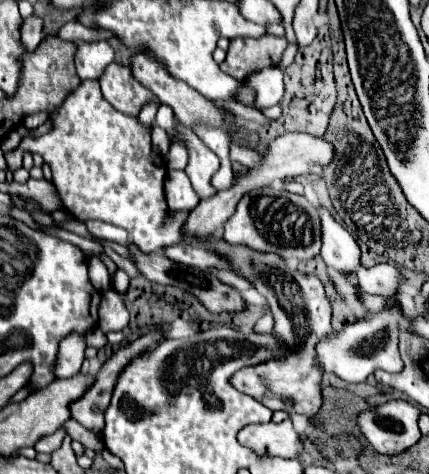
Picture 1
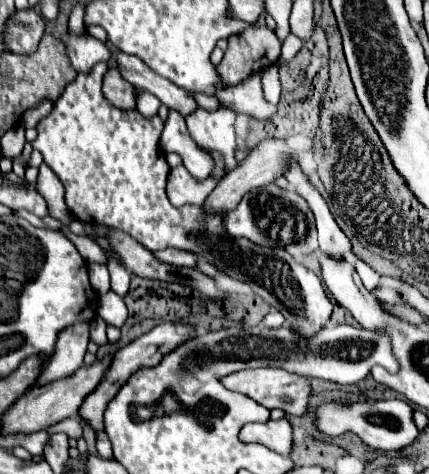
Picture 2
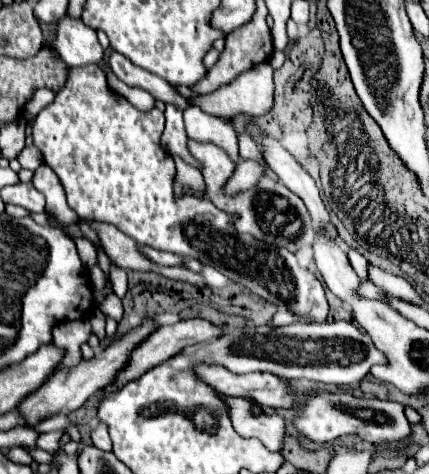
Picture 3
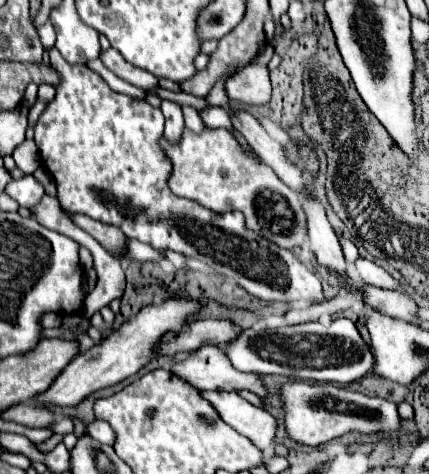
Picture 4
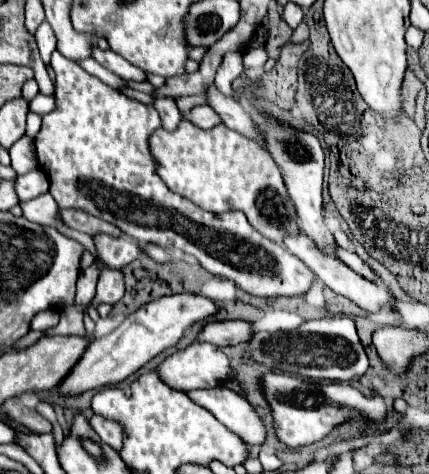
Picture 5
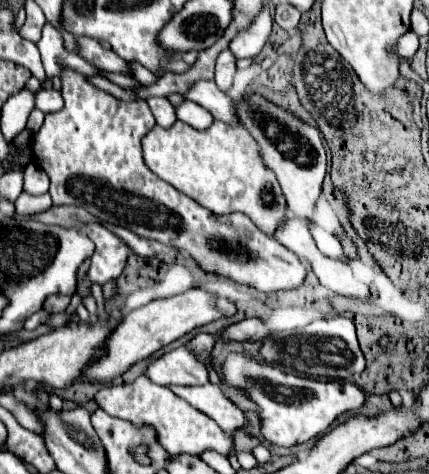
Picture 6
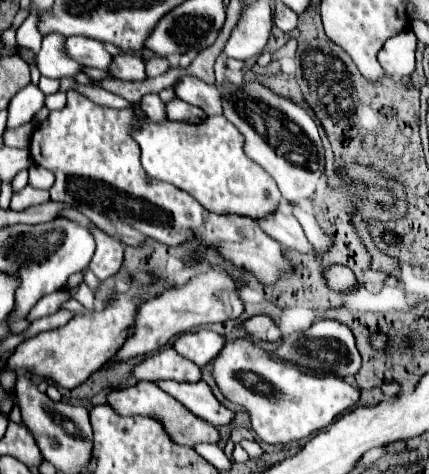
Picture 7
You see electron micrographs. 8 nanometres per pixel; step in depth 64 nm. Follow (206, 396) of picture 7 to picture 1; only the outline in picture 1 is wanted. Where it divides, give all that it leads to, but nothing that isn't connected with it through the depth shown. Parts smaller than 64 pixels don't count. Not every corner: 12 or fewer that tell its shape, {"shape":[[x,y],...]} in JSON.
{"shape":[[290,420],[252,424],[238,442],[258,456],[298,456]]}

